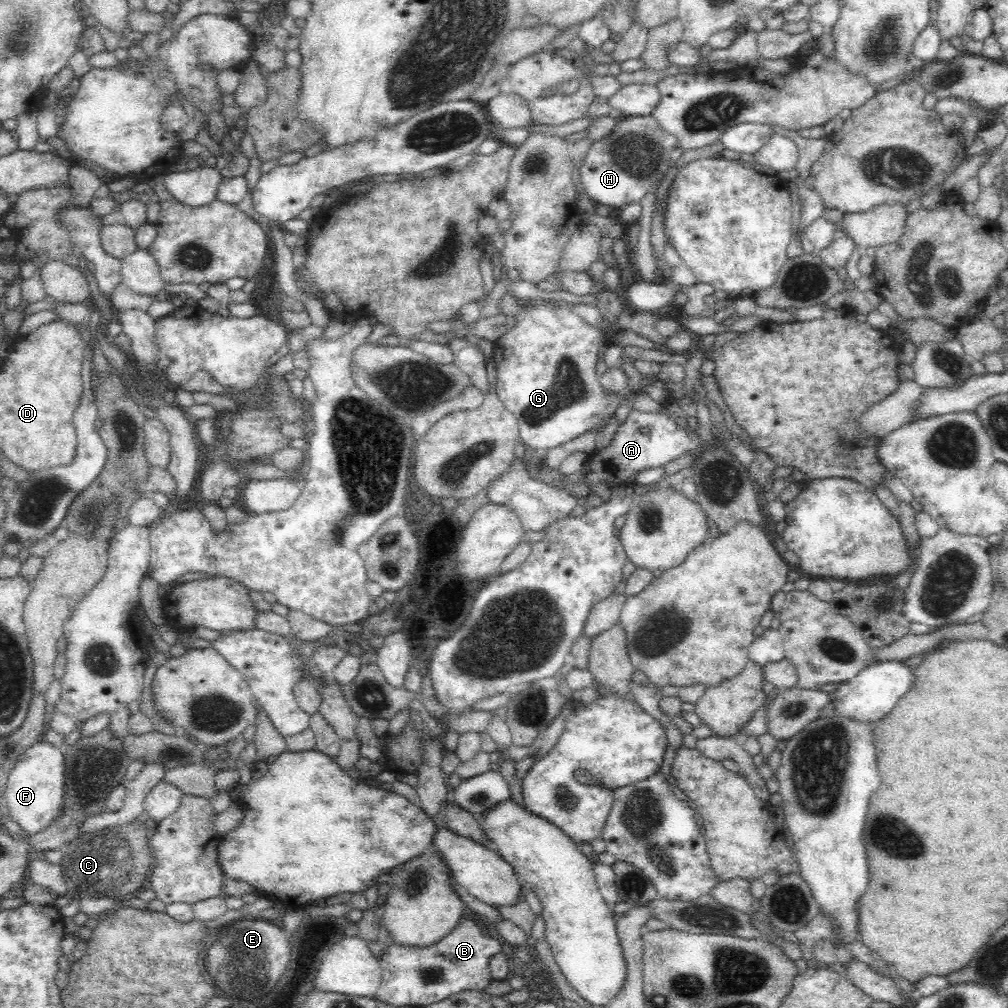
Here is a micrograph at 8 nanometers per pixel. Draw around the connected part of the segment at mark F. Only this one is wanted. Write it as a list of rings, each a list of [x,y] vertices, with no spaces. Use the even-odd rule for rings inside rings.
[[[43,739],[20,755],[20,760],[8,775],[1,801],[9,819],[20,825],[25,836],[34,837],[56,824],[64,810],[65,780],[63,746],[58,747]]]

